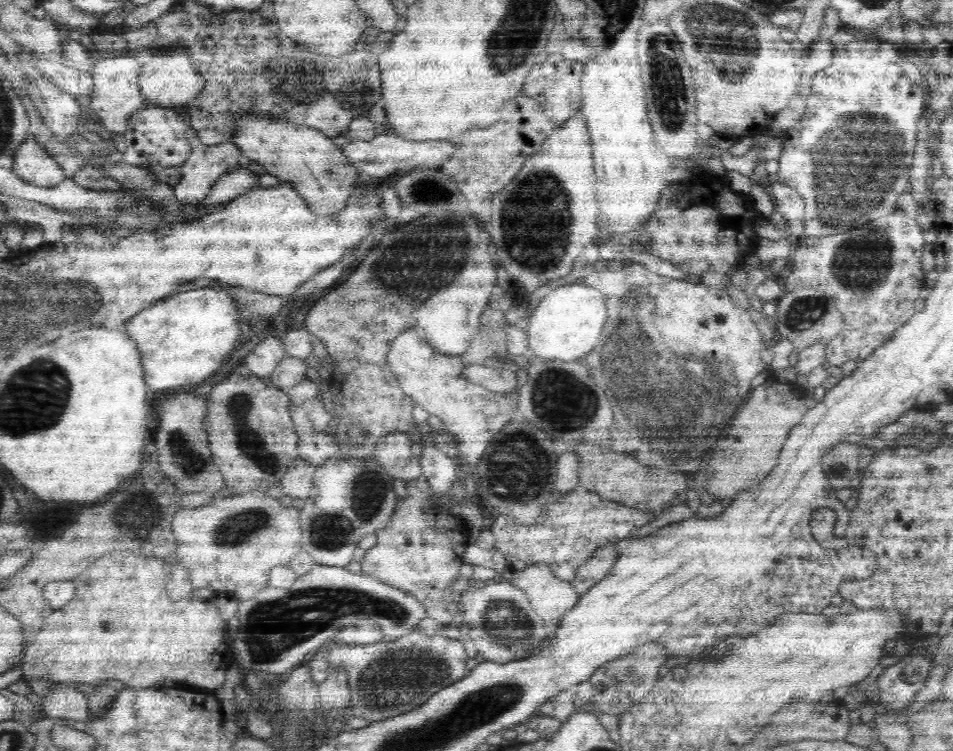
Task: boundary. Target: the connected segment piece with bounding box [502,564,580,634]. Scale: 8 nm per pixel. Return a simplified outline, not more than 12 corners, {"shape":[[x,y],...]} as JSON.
{"shape":[[550,566],[522,572],[504,580],[526,594],[550,634],[580,598]]}

